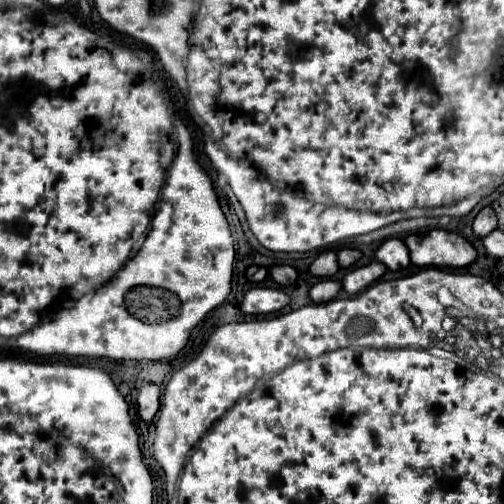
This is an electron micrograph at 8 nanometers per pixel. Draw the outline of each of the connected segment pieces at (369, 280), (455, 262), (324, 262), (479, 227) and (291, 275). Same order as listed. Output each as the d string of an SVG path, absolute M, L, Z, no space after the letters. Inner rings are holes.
M372 261L364 267L348 271L346 277L342 279L342 289L348 295L356 295L356 293L364 291L366 287L370 287L374 281L378 281L384 273L386 273L386 267L380 261Z
M442 229L408 235L404 243L418 267L466 267L476 259L474 247L462 235Z
M322 251L310 265L310 273L314 277L332 277L336 271L338 271L338 259L336 259L336 253L334 251Z
M484 207L484 209L476 215L472 229L474 229L474 235L482 239L482 237L486 237L488 233L492 233L492 231L496 229L496 225L498 225L498 219L496 219L496 213L492 211L492 207Z
M272 265L268 271L270 271L270 277L282 287L288 287L288 285L296 283L296 279L298 279L296 269L290 265Z

